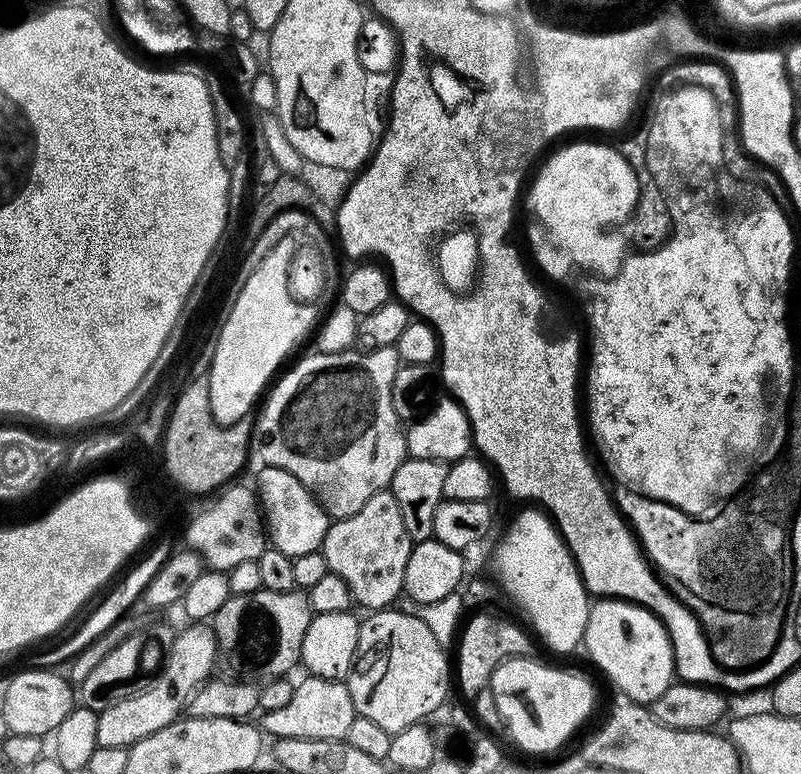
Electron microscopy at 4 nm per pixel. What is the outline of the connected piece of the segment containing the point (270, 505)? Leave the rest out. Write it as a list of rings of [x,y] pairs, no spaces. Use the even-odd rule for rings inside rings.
[[[267,466],[259,469],[255,487],[258,489],[259,506],[266,525],[267,539],[271,547],[287,556],[301,556],[321,551],[330,517],[317,502],[316,497],[294,474]]]

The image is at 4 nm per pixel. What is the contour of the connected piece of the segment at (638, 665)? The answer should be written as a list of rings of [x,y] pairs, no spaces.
[[[615,598],[597,599],[588,610],[582,648],[583,651],[588,651],[589,658],[620,687],[619,691],[638,704],[650,706],[674,683],[672,640],[659,616],[655,616],[647,608],[641,608],[639,604]]]

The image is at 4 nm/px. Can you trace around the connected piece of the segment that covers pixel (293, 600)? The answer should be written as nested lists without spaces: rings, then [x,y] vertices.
[[[259,588],[254,594],[238,594],[237,596],[231,595],[226,602],[226,606],[222,606],[222,610],[218,610],[218,614],[213,616],[210,621],[210,627],[213,634],[216,635],[216,655],[219,663],[224,664],[224,668],[229,677],[246,680],[249,682],[267,682],[273,678],[284,678],[289,675],[288,671],[292,667],[297,667],[300,664],[300,651],[302,650],[302,638],[306,638],[306,626],[310,626],[310,622],[313,618],[313,610],[308,601],[307,595],[303,591],[293,590],[290,592],[279,592],[278,590],[266,590],[265,588]]]

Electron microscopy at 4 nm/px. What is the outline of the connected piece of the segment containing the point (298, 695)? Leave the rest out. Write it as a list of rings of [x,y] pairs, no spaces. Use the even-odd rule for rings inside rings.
[[[308,674],[303,677],[304,681],[299,681],[294,690],[294,698],[290,698],[290,703],[281,706],[278,710],[270,710],[263,713],[262,728],[268,732],[272,738],[318,738],[319,740],[343,740],[350,730],[350,722],[354,722],[356,711],[354,702],[350,702],[350,690],[344,680],[327,680]]]

